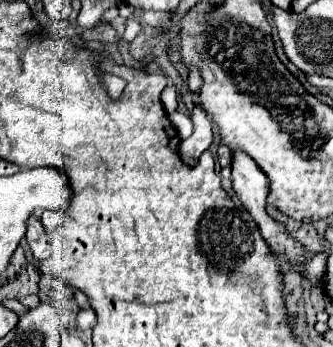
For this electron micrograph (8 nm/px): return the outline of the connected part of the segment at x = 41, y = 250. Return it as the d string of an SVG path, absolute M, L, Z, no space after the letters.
M32 217L28 223L28 231L26 231L26 239L28 245L32 249L32 255L36 259L48 259L50 257L50 237L46 235L42 223L38 221L38 217Z

